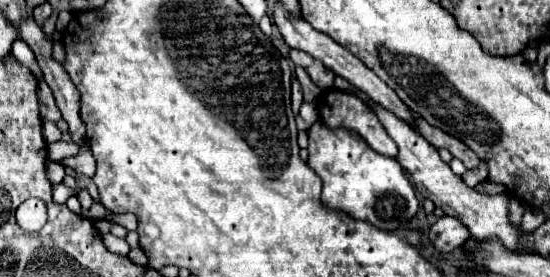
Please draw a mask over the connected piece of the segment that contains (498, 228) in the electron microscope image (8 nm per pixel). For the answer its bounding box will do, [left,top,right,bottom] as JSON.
[371,106,523,250]

